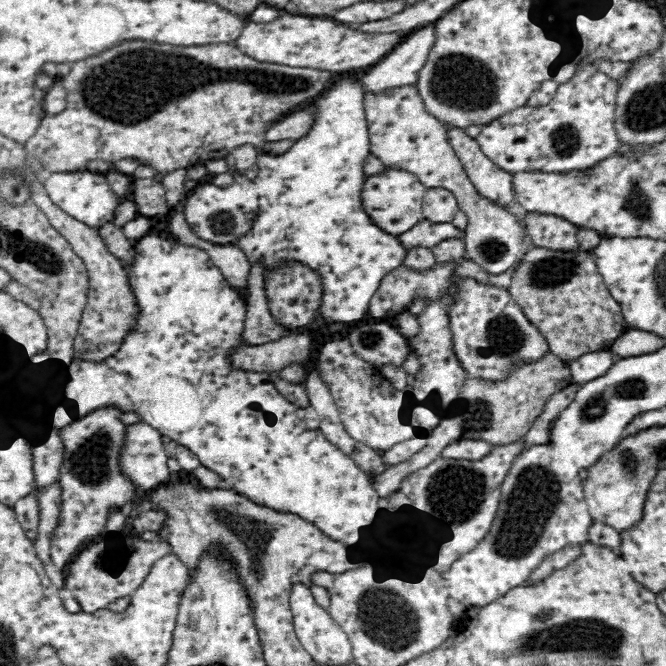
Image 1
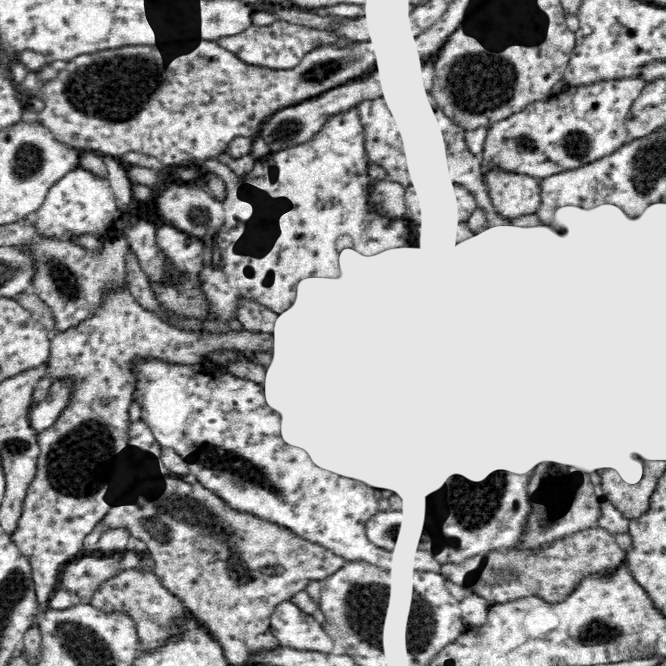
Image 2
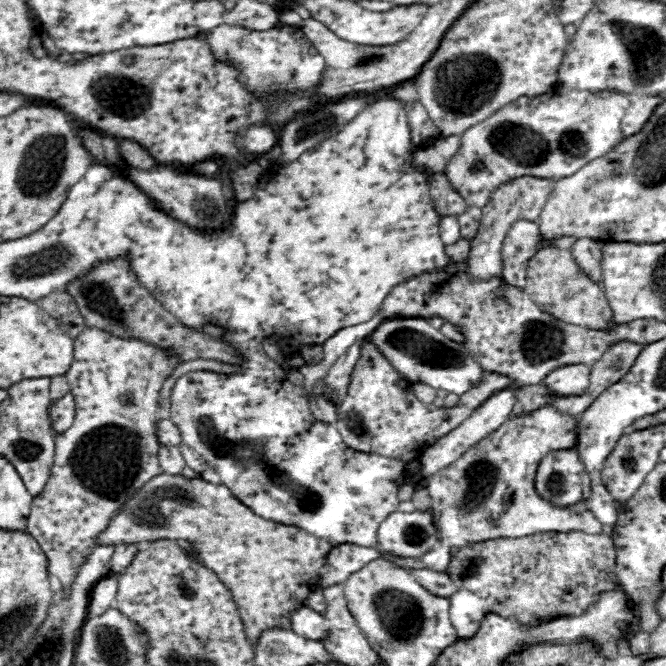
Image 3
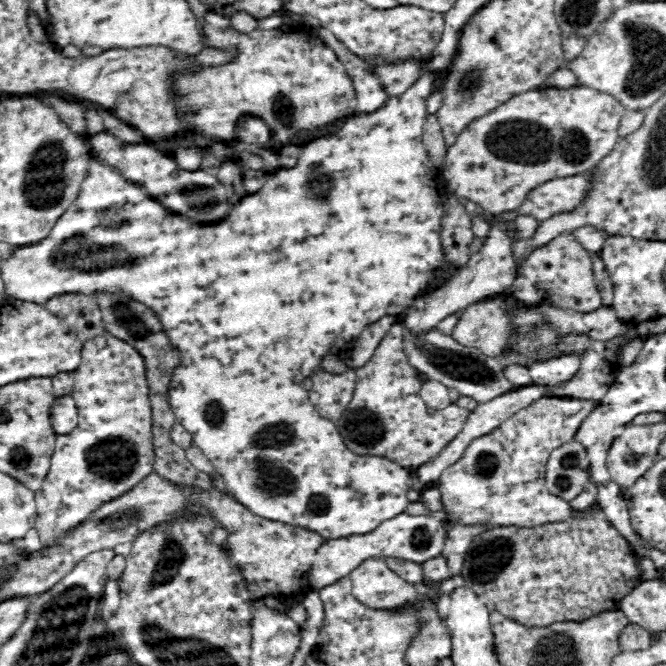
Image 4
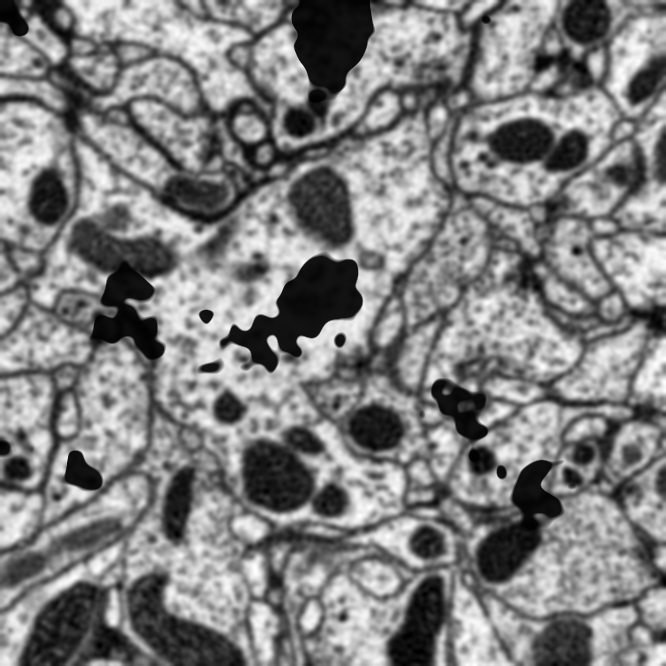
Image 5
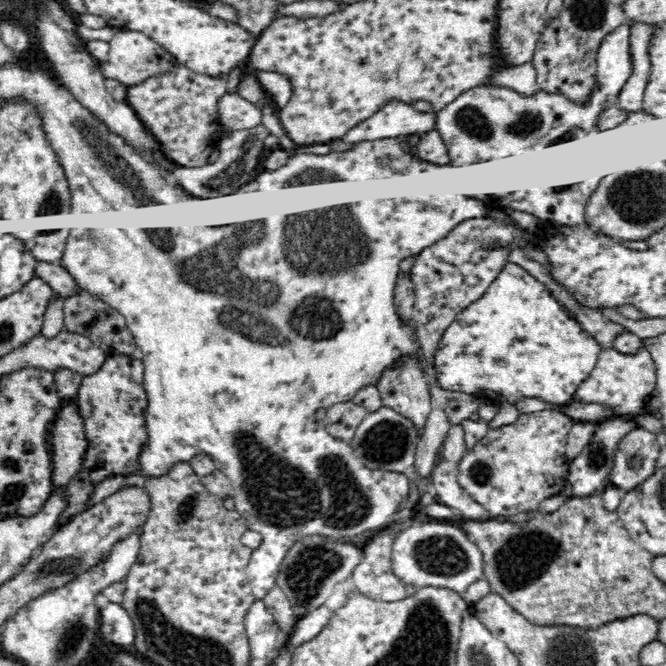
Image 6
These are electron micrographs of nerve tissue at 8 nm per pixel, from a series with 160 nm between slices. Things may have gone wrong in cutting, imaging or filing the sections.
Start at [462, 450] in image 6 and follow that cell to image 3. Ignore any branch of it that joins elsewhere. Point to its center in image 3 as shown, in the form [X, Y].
[380, 416]

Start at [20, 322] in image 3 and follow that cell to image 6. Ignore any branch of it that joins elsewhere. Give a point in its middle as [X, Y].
[67, 350]

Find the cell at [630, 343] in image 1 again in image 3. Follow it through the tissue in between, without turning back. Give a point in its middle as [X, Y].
[507, 333]

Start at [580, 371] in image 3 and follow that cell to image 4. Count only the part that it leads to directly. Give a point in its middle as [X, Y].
[560, 372]

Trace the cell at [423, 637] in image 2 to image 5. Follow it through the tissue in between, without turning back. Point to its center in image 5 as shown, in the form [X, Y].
[376, 577]

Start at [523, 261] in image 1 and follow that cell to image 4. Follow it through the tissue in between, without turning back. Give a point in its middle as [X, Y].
[561, 271]

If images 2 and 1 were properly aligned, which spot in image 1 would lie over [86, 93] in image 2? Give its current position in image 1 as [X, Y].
[101, 93]

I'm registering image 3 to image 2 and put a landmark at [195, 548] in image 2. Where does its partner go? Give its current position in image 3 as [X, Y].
[218, 548]

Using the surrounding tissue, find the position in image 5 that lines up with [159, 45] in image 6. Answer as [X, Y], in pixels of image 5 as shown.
[161, 61]

